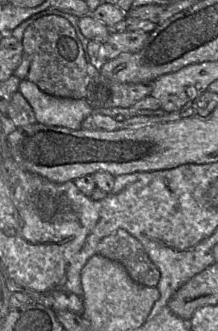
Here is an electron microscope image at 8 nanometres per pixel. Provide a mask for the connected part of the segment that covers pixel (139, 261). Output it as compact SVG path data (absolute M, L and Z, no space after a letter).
M118 229L101 239L97 254L120 262L130 278L143 286L155 287L160 271L151 261L141 242L126 230Z

